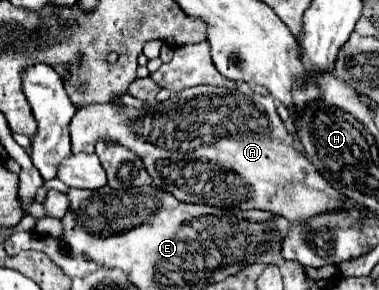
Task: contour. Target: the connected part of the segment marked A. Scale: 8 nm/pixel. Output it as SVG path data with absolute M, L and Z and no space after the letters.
M198 85L174 93L166 103L152 105L148 109L120 107L112 103L84 105L70 121L72 153L94 153L98 139L114 139L142 157L152 183L158 189L172 193L180 201L218 205L226 209L264 209L274 215L282 215L288 221L308 221L320 213L336 213L344 209L344 199L328 185L320 171L296 149L296 139L286 131L282 119L276 113L274 99L252 93L248 85L238 85L236 91L222 87Z

